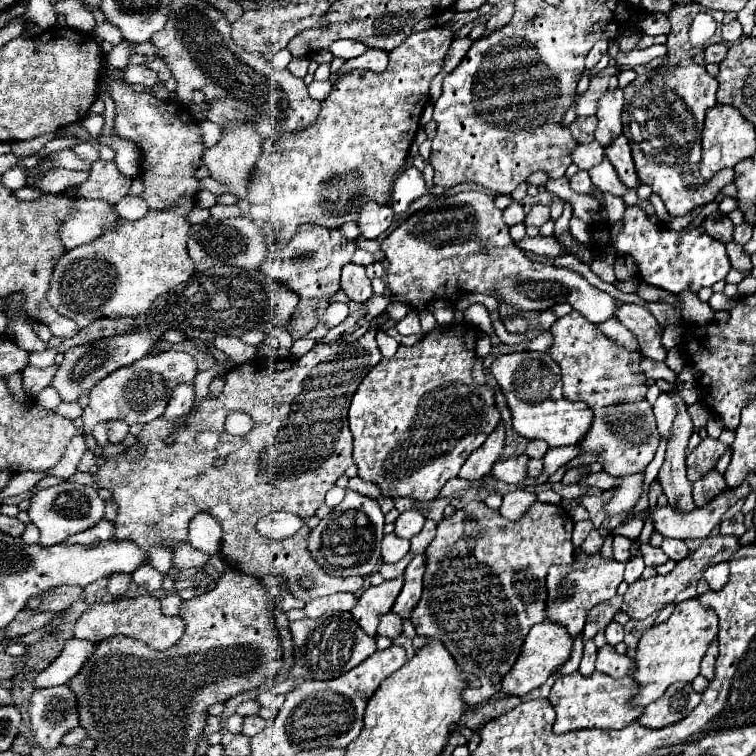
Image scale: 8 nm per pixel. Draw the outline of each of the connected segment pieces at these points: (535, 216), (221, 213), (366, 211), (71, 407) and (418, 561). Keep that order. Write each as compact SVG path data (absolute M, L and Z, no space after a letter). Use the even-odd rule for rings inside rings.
M534 205L532 211L524 219L524 225L526 227L542 227L548 219L550 219L550 209L546 205Z
M214 205L214 207L210 207L210 213L212 213L212 217L216 217L216 219L226 219L226 217L240 217L242 213L240 213L240 207L238 205Z
M366 203L366 207L358 213L358 227L362 239L378 239L384 231L388 231L390 223L394 219L394 211L388 205L378 203Z
M62 403L58 409L54 409L56 413L68 417L68 419L78 419L82 415L82 407L78 403Z
M416 555L410 561L410 565L406 567L406 571L404 571L404 587L402 587L398 599L396 599L394 607L392 607L394 613L408 615L416 607L416 603L420 599L420 593L422 593L424 569L426 569L424 567L424 555Z

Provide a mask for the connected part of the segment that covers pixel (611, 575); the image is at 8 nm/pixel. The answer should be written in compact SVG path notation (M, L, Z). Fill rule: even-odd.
M602 553L588 555L586 559L580 559L576 555L574 563L570 563L570 565L550 567L546 581L558 581L558 597L546 599L546 619L554 621L558 625L564 625L568 629L570 637L576 637L586 623L588 611L594 605L616 595L616 587L624 581L624 565L614 559L604 559Z

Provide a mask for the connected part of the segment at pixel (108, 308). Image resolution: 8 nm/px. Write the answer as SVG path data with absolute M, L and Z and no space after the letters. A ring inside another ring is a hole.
M186 197L170 211L148 211L140 221L118 219L100 239L66 251L54 265L46 293L48 303L60 315L74 319L78 329L88 327L100 317L136 317L144 313L158 295L178 283L186 283L194 273L192 259L186 251L190 225L184 219L192 207L194 203Z

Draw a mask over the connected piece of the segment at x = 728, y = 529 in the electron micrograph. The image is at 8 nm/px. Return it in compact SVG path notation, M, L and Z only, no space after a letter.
M736 513L732 519L720 523L720 533L722 533L722 535L742 537L744 531L746 531L746 525L744 525L744 515L742 515L742 513Z

